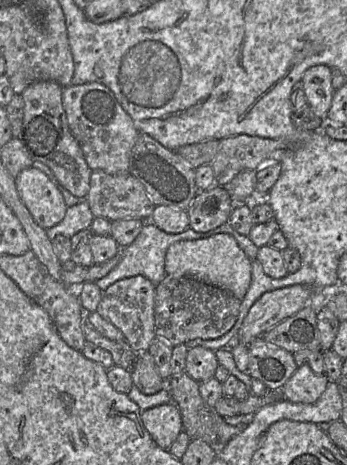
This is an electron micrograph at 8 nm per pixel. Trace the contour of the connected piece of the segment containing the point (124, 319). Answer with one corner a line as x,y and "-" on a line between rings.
137,275
118,280
104,290
96,312
120,330
135,352
143,352
156,337
154,306
155,285
146,277

